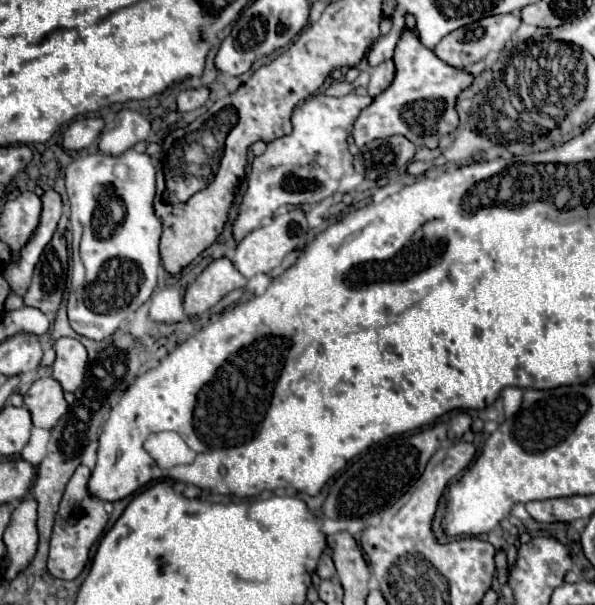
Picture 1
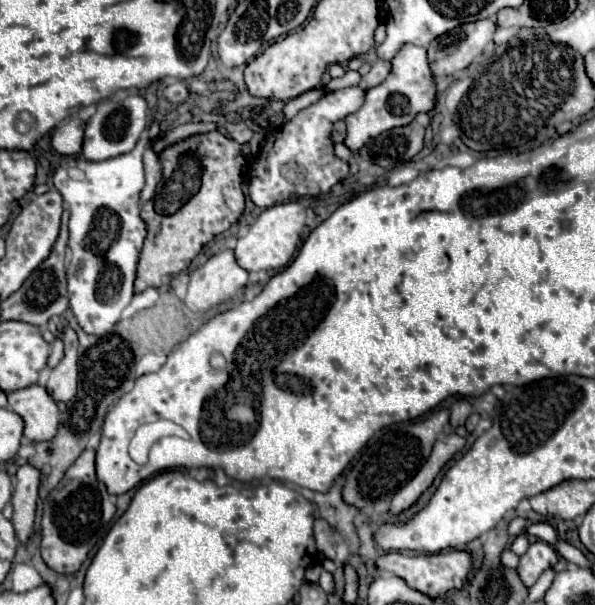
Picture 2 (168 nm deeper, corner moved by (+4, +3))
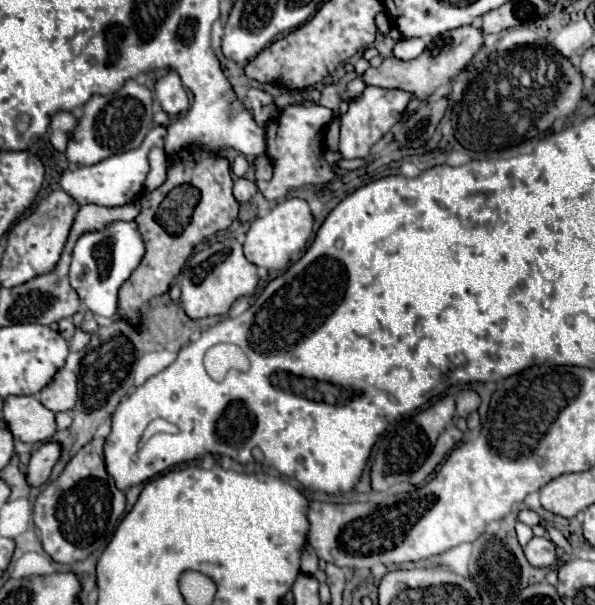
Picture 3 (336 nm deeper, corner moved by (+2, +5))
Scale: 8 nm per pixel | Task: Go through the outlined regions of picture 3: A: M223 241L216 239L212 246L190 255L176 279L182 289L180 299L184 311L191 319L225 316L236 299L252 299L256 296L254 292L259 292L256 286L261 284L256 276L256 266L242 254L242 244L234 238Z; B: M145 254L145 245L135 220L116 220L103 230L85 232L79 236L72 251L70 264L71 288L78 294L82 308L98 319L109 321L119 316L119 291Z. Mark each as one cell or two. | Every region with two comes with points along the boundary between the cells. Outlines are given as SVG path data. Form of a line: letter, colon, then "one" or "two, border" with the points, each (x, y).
A: one
B: one

